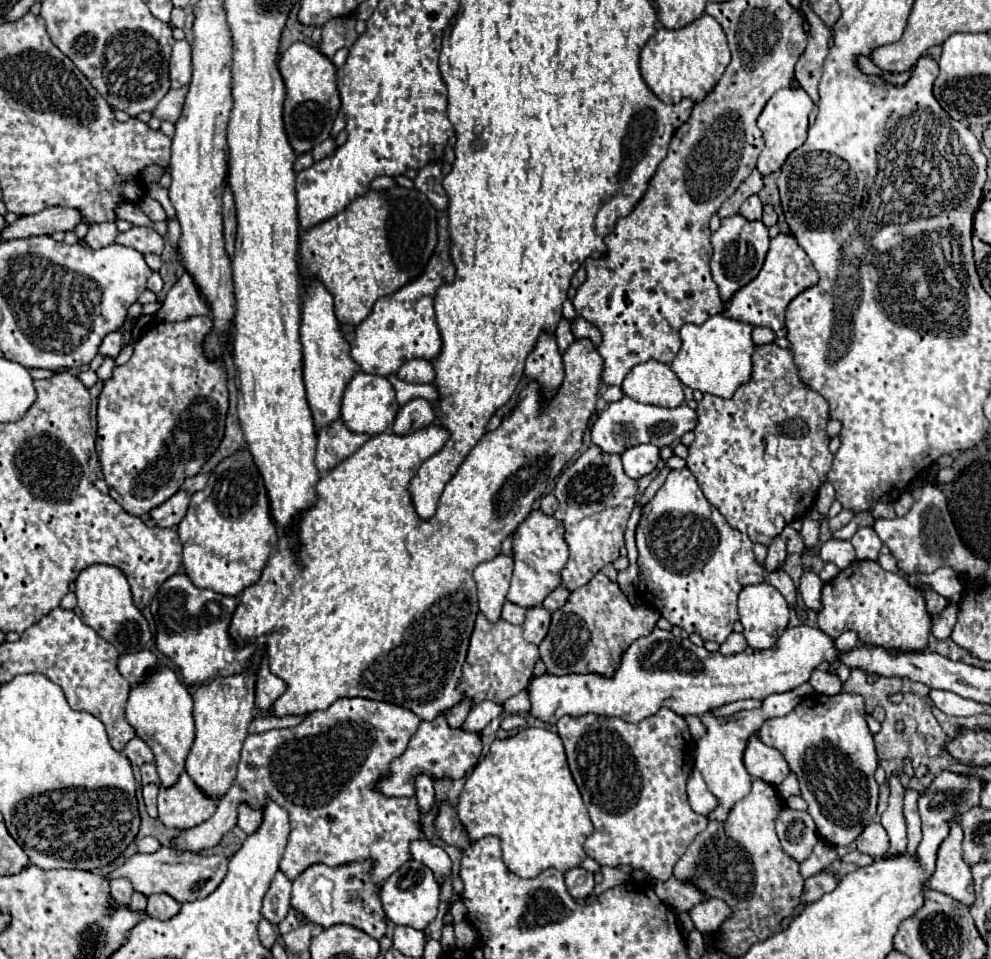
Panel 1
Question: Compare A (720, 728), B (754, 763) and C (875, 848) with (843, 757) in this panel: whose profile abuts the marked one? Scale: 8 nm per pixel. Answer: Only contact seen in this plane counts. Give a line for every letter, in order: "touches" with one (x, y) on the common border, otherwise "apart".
A: touches (780, 716)
B: touches (776, 748)
C: touches (863, 830)

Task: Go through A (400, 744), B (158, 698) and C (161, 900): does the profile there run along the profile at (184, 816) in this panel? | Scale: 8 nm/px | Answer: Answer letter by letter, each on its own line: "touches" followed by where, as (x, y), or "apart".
A: touches (206, 819)
B: touches (174, 783)
C: apart

